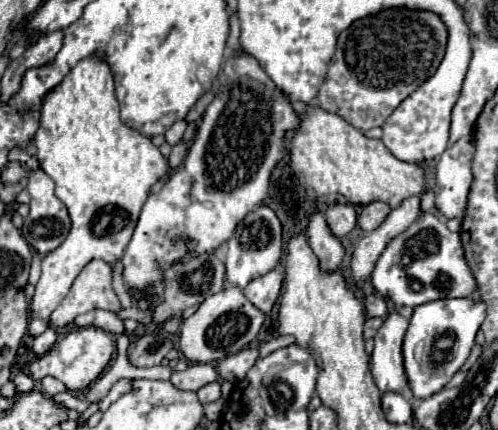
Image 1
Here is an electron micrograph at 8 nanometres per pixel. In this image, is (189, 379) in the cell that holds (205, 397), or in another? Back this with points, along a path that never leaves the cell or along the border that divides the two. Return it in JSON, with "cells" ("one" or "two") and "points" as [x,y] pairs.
{"cells":"two","points":[[197,392],[202,387],[204,387],[204,385],[209,385],[214,381],[220,381]]}

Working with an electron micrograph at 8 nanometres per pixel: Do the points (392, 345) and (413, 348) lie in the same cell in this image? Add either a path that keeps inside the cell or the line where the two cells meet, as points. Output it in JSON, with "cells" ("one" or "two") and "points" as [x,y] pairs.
{"cells":"two","points":[[408,393],[409,381],[404,369],[402,345],[404,344],[404,337],[409,327],[409,320]]}

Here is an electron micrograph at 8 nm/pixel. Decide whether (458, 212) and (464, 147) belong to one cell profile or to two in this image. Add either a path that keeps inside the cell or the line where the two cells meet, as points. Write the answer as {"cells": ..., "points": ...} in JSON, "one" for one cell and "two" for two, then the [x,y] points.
{"cells":"one","points":[[458,180]]}

